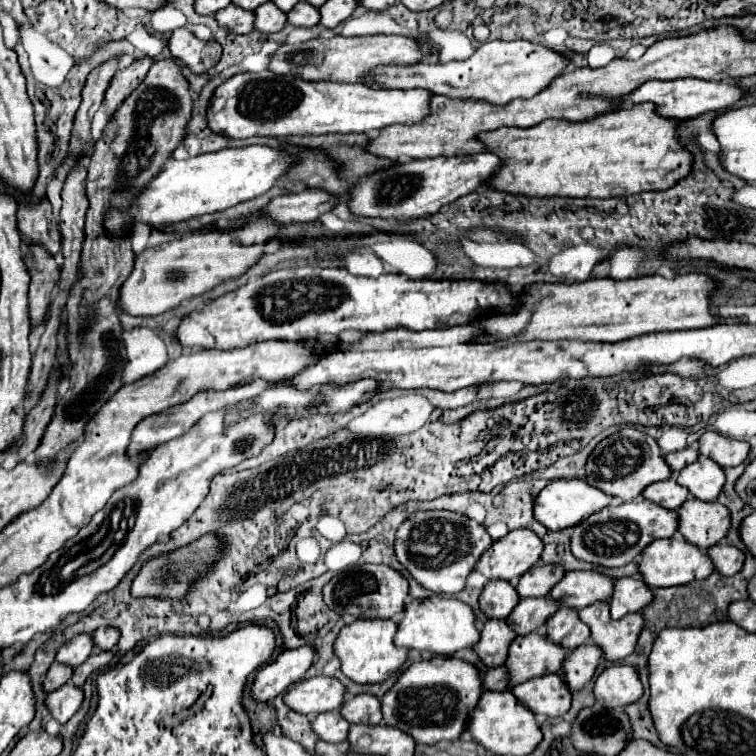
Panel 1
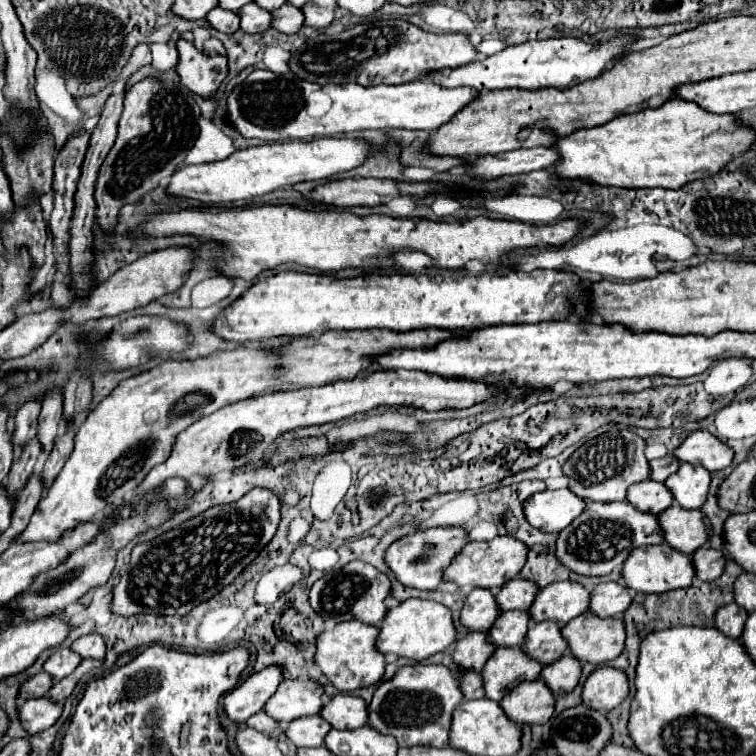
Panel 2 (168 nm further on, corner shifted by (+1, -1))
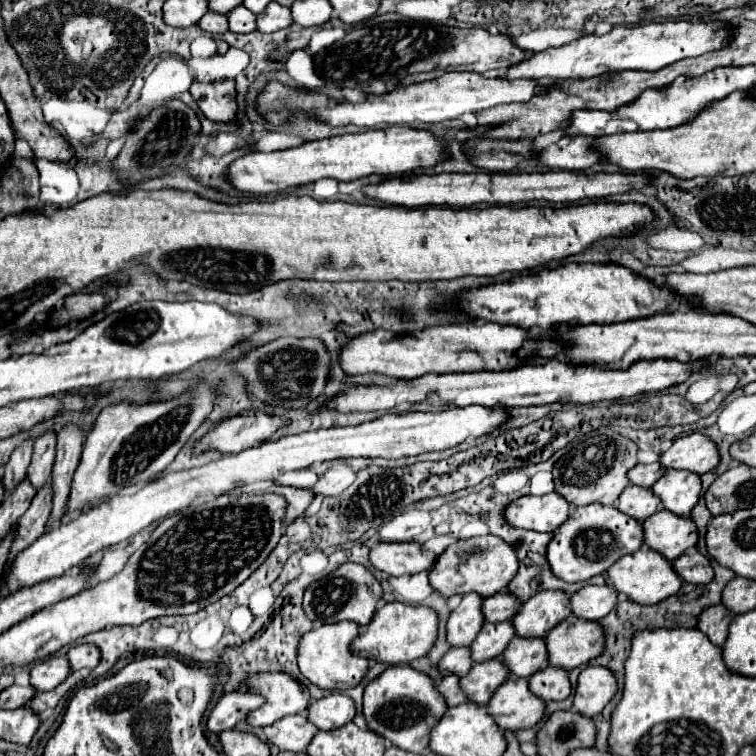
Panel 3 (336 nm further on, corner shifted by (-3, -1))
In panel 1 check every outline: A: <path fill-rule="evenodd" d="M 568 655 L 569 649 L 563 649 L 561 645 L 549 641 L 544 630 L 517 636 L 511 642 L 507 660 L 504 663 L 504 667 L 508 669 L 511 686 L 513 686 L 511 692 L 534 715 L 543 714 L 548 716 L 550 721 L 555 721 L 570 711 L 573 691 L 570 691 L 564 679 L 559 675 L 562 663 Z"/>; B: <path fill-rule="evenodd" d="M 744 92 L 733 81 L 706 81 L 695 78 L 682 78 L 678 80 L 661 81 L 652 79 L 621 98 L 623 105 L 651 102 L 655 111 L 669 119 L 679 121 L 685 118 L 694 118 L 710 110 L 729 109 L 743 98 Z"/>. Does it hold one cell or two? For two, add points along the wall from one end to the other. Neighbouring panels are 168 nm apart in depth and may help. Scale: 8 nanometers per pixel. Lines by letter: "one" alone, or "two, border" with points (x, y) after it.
A: two, border (558, 673), (546, 672), (541, 676), (530, 677), (521, 681), (513, 687)
B: one

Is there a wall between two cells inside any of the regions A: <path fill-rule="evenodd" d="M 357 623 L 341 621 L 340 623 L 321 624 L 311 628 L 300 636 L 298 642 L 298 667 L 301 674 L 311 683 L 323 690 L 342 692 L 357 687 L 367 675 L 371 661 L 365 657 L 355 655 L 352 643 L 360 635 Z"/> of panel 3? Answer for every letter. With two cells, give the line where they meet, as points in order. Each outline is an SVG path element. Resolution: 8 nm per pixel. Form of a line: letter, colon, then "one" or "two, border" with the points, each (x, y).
A: one

